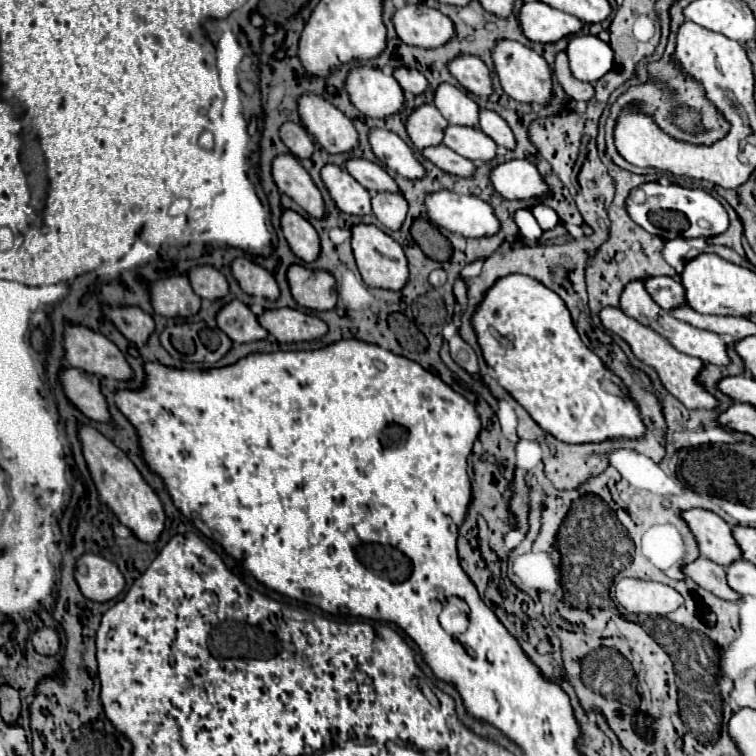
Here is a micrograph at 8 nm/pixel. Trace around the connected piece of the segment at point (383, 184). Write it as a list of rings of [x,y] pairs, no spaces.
[[[349,159],[347,169],[369,191],[399,193],[399,187],[397,187],[395,179],[377,163],[371,163],[367,159]]]

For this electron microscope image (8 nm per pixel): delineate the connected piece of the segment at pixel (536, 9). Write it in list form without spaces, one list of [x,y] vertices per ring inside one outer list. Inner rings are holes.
[[[541,1],[525,3],[519,15],[523,33],[533,43],[557,43],[559,39],[579,33],[583,23],[559,9],[553,9]]]

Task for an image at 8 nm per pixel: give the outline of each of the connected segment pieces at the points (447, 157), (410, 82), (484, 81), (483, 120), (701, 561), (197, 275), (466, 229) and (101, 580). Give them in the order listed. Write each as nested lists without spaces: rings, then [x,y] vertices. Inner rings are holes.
[[[439,145],[439,147],[427,147],[423,149],[423,155],[435,163],[439,169],[443,169],[445,173],[449,175],[457,175],[457,177],[463,177],[463,179],[469,179],[475,175],[475,163],[457,155],[453,149],[445,147],[445,145]]]
[[[399,67],[399,69],[395,69],[395,79],[399,81],[399,85],[401,85],[407,93],[413,93],[413,95],[421,95],[421,93],[425,93],[427,87],[429,87],[425,75],[423,75],[421,71],[415,71],[415,69]]]
[[[463,55],[463,59],[455,59],[449,67],[451,75],[473,95],[477,97],[491,97],[493,95],[493,81],[489,67],[471,55]]]
[[[483,109],[481,115],[479,115],[479,127],[497,145],[505,147],[507,151],[513,151],[515,149],[515,135],[513,135],[513,131],[511,131],[511,127],[497,113]]]
[[[699,557],[697,561],[689,563],[687,567],[683,567],[685,575],[691,577],[699,587],[711,591],[713,595],[717,595],[719,599],[725,601],[737,601],[741,599],[739,593],[735,593],[729,585],[727,585],[727,573],[723,567],[719,567],[717,563],[711,563],[705,557]]]
[[[203,265],[203,267],[195,267],[189,271],[189,281],[193,291],[209,301],[221,299],[229,293],[229,283],[225,279],[225,275],[221,275],[215,267],[211,265]]]
[[[437,191],[427,195],[425,207],[431,223],[463,237],[491,237],[501,229],[493,207],[475,195]]]
[[[91,553],[83,555],[77,561],[75,579],[79,583],[81,593],[87,595],[87,599],[99,603],[115,599],[125,587],[125,577],[119,567],[105,557]]]

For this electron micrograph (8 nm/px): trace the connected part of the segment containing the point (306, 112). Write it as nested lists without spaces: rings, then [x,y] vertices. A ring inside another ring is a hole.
[[[313,93],[299,99],[299,117],[315,141],[331,155],[351,153],[359,145],[359,135],[353,121],[329,101]]]

